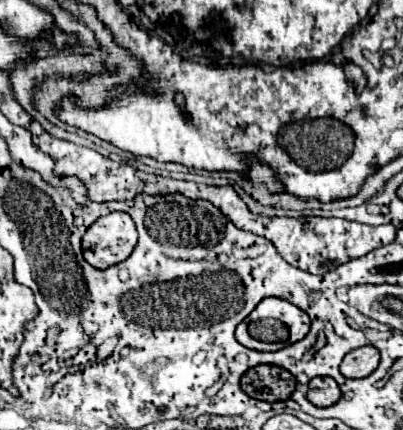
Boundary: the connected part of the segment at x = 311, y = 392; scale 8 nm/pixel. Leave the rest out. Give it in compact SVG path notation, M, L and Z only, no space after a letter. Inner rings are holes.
M316 376L308 384L308 400L314 406L332 406L340 400L340 388L334 378L330 376Z

